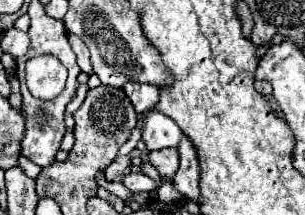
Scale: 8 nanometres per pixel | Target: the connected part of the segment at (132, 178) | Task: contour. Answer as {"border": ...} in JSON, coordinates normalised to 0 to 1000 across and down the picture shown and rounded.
{"border":[[[416,805],[416,814],[403,823],[403,860],[410,860],[430,898],[515,879],[515,851],[508,851],[495,823],[482,823],[475,805]]]}

